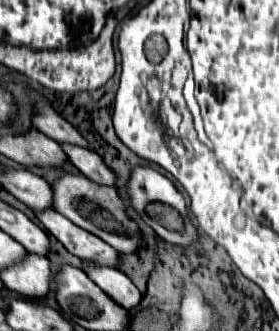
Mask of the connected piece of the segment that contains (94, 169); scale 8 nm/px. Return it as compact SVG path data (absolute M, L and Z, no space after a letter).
M61 145L65 151L67 151L67 157L69 161L85 175L89 177L91 181L99 183L99 185L109 185L109 187L115 187L117 183L117 173L113 169L109 169L105 165L105 161L95 153L95 151L89 151L89 149L81 149L81 147L75 147L75 145Z

